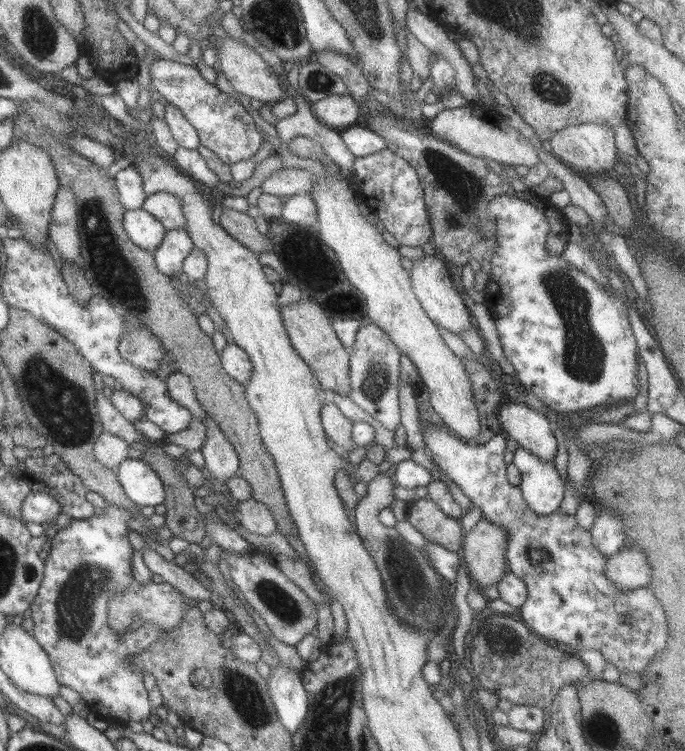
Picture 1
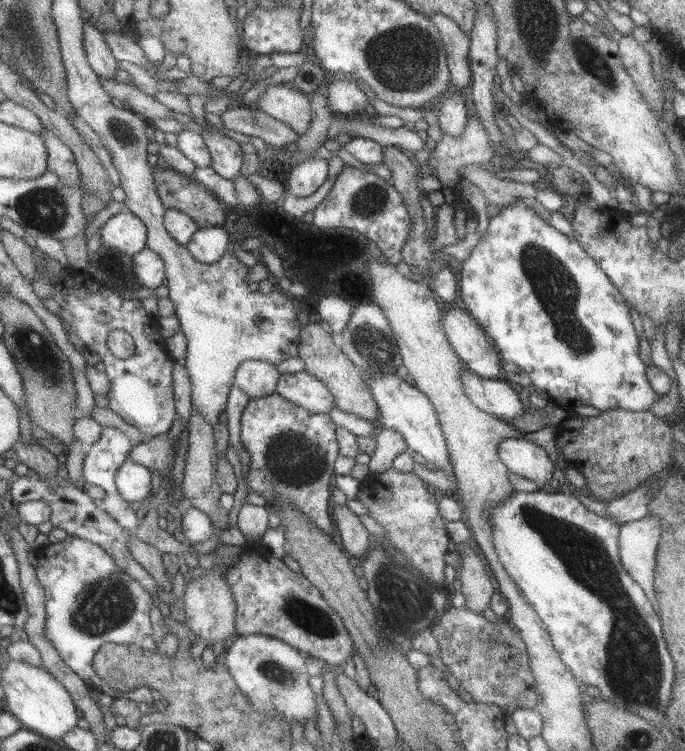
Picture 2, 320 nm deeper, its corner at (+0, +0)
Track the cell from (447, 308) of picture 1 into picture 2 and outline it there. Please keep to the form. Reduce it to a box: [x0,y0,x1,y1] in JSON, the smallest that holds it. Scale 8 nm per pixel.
[441,305,503,378]

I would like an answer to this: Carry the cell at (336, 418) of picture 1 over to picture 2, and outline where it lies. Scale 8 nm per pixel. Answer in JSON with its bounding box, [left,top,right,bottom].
[275,370,334,414]

